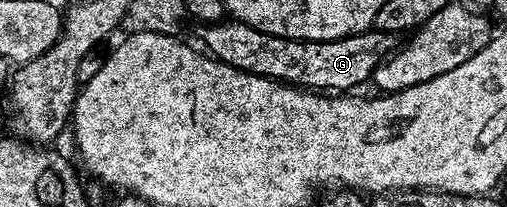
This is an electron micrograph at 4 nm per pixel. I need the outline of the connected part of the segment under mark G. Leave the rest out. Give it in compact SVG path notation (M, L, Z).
M221 19L205 24L201 29L204 29L200 33L200 41L205 45L203 48L223 65L308 91L359 90L356 88L371 78L372 72L385 57L392 56L398 45L397 34L381 33L375 27L367 33L355 33L329 41L295 41L275 37L235 19Z

